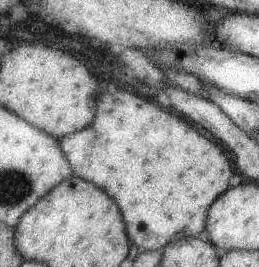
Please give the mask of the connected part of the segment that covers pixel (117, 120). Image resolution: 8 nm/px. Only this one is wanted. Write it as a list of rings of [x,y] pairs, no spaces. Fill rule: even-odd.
[[[127,90],[100,93],[95,107],[96,112],[95,118],[93,118],[93,124],[87,128],[83,128],[81,132],[75,132],[75,134],[71,134],[71,136],[61,138],[61,150],[63,150],[65,158],[67,158],[67,161],[71,164],[71,170],[73,170],[74,176],[91,182],[95,184],[95,186],[99,186],[101,190],[105,190],[105,192],[117,202],[119,211],[123,214],[123,221],[125,222],[126,232],[131,245],[137,245],[140,250],[144,251],[157,251],[164,249],[167,244],[182,240],[183,238],[197,237],[205,234],[208,210],[211,204],[213,204],[221,194],[229,190],[231,187],[229,184],[230,178],[235,175],[235,170],[233,170],[234,164],[232,163],[231,156],[225,150],[225,147],[220,143],[215,144],[215,142],[211,142],[209,138],[205,138],[203,134],[199,134],[187,120],[183,120],[183,118],[179,118],[177,114],[173,114],[173,112],[169,110],[169,107],[163,107],[157,104],[155,100],[141,98],[141,96],[137,96],[137,94],[133,94],[133,92],[127,92]]]

